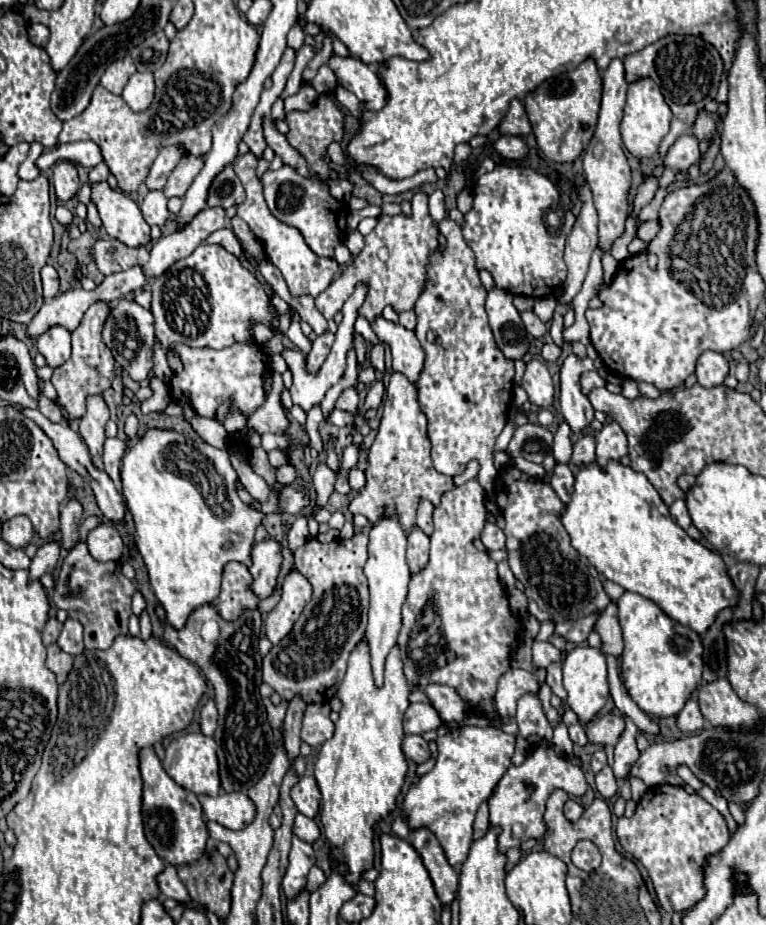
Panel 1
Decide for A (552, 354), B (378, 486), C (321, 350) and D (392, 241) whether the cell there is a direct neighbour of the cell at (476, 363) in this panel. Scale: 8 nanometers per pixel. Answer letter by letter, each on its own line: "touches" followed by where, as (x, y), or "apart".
A: apart
B: touches (427, 434)
C: apart
D: touches (425, 277)

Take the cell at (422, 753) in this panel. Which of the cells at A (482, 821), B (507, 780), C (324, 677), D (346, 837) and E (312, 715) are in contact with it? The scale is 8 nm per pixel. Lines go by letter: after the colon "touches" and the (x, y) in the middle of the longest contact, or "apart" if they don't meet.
A: apart
B: apart
C: apart
D: touches (402, 750)
E: apart

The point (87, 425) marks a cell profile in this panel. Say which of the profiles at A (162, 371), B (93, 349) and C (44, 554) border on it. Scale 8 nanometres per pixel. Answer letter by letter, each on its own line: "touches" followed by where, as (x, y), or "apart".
A: apart
B: touches (86, 405)
C: apart

